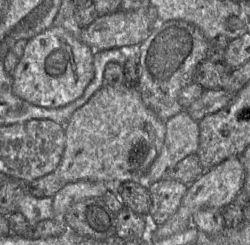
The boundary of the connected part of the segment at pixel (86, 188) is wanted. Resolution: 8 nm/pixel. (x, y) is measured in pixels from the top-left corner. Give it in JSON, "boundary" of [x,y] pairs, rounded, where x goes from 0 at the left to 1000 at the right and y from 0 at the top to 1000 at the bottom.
{"boundary":[[[340,735],[260,751],[212,800],[212,898],[260,914],[260,869],[288,833],[340,808],[408,808],[432,771],[416,747]]]}

